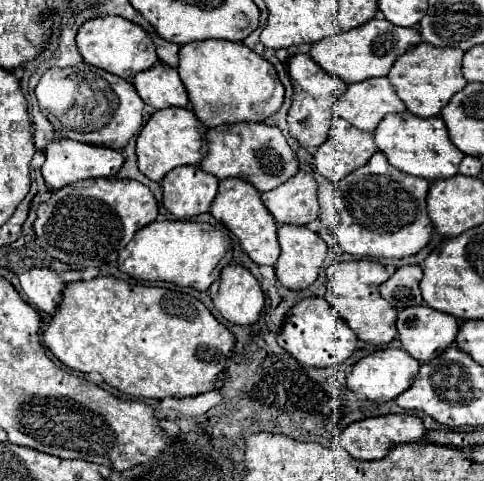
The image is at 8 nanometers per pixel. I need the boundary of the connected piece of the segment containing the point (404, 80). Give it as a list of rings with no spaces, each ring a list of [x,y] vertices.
[[[420,42],[394,62],[388,80],[412,114],[430,118],[440,114],[448,100],[468,84],[462,76],[462,56],[464,52],[456,48],[436,48],[428,42]]]

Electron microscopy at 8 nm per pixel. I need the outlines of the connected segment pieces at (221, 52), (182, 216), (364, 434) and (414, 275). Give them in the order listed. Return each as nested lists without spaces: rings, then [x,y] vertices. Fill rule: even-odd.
[[[202,40],[192,42],[180,48],[180,64],[178,74],[188,90],[188,98],[192,104],[192,112],[206,128],[216,128],[222,124],[236,122],[264,122],[268,116],[274,116],[284,100],[284,86],[278,80],[274,66],[258,56],[254,50],[246,48],[242,42],[234,44],[228,40]]]
[[[180,166],[170,170],[160,186],[164,208],[178,220],[188,220],[210,210],[218,192],[218,178],[200,166]]]
[[[388,414],[388,416],[376,416],[366,418],[364,422],[354,422],[354,426],[348,426],[348,430],[340,436],[340,446],[356,460],[382,460],[390,448],[396,444],[410,444],[420,442],[426,434],[426,428],[418,416],[412,414]]]
[[[400,266],[382,286],[380,296],[386,298],[396,310],[404,310],[408,306],[422,304],[420,282],[422,268],[420,266]]]

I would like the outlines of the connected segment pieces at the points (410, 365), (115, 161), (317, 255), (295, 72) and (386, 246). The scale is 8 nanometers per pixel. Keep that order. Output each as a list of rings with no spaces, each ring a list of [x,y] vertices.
[[[384,348],[384,350],[378,350],[374,354],[358,360],[352,368],[352,374],[346,378],[346,382],[352,392],[360,392],[368,400],[382,404],[382,402],[390,402],[396,396],[400,396],[402,392],[406,392],[412,386],[416,374],[418,374],[418,368],[420,368],[420,362],[414,360],[410,354],[406,354],[404,350]]]
[[[60,138],[60,140],[50,142],[48,148],[46,148],[46,162],[42,166],[42,176],[44,176],[46,186],[50,190],[60,190],[60,188],[64,188],[68,184],[74,184],[78,180],[114,176],[122,168],[122,164],[124,164],[124,154],[118,152],[118,150]]]
[[[306,226],[278,228],[280,258],[274,266],[276,278],[290,290],[304,290],[314,284],[328,254],[324,240]]]
[[[308,54],[290,56],[288,76],[290,76],[292,86],[294,86],[294,100],[292,100],[292,106],[290,106],[290,112],[288,112],[290,134],[292,134],[292,138],[296,138],[300,142],[300,146],[314,150],[328,138],[328,130],[330,130],[330,126],[336,118],[334,104],[336,104],[336,98],[340,94],[344,94],[346,84],[340,78],[328,74]]]
[[[376,152],[366,166],[336,184],[346,212],[340,214],[340,224],[334,228],[340,248],[362,258],[406,258],[418,254],[432,234],[426,214],[428,186],[428,180],[396,170],[384,154]]]

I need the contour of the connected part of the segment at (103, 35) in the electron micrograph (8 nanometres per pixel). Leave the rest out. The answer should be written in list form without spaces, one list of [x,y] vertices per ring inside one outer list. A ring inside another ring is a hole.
[[[98,16],[98,18],[84,22],[78,30],[76,44],[78,44],[78,50],[86,64],[102,68],[102,70],[116,74],[120,78],[126,78],[126,80],[132,80],[138,72],[148,70],[150,66],[158,64],[158,56],[154,52],[152,38],[144,32],[144,28],[140,28],[138,24],[134,24],[126,18],[120,18],[120,16]]]

